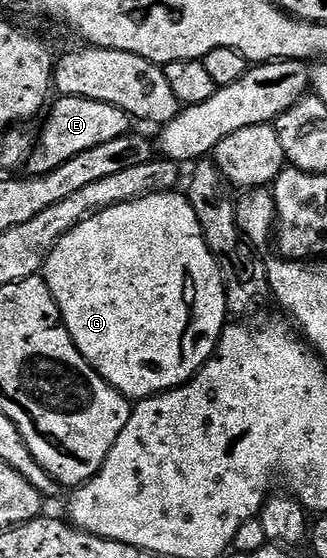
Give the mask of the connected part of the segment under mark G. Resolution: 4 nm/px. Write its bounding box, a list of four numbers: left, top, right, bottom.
[43,192,227,399]

